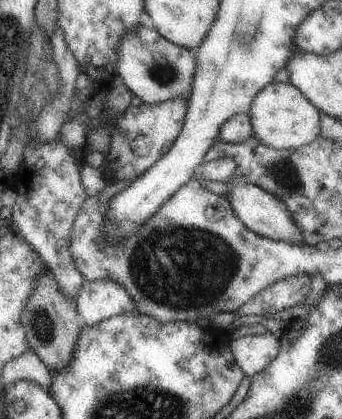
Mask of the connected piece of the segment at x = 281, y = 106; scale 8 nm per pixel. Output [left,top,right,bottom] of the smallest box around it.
[247,82,322,150]

